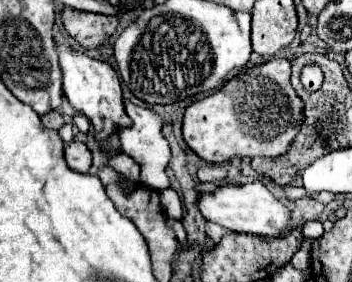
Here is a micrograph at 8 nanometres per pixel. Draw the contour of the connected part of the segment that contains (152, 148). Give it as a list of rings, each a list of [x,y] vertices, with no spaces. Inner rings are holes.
[[[124,101],[124,107],[126,107],[128,117],[132,119],[132,127],[130,129],[120,129],[120,133],[118,133],[124,153],[130,155],[140,165],[140,169],[142,169],[140,183],[142,185],[146,185],[148,189],[154,189],[154,191],[166,189],[170,183],[168,183],[168,175],[166,175],[164,169],[170,163],[170,147],[168,147],[168,141],[162,135],[160,117],[152,109],[138,107],[138,105],[130,103],[130,101]]]

